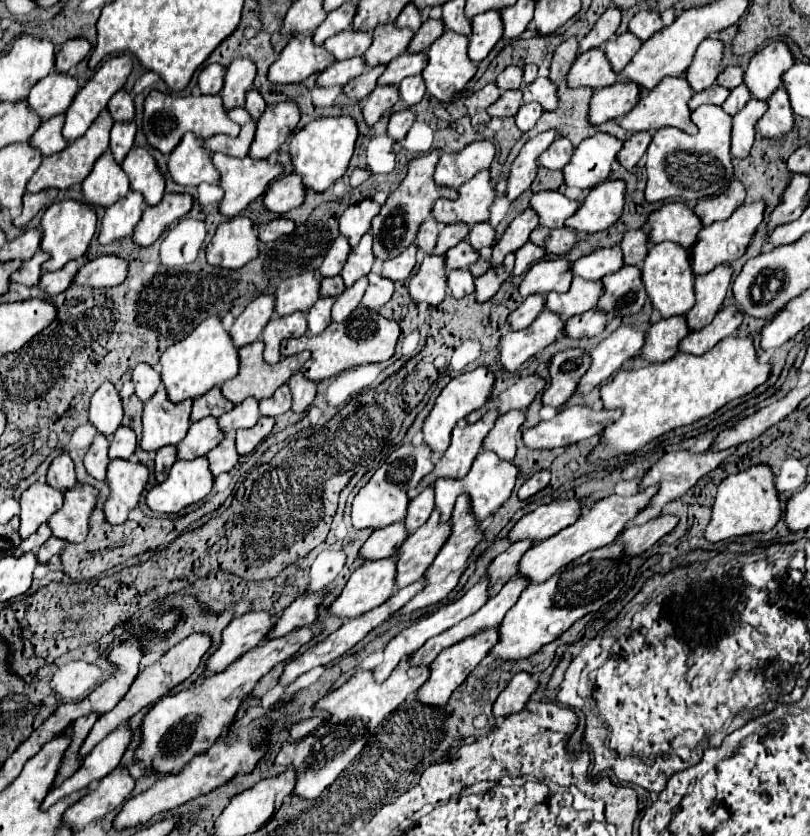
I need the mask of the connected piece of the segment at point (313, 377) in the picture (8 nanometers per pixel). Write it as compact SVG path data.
M357 307L343 323L329 323L327 329L317 337L299 337L299 339L287 339L281 343L281 355L297 355L301 351L309 351L309 361L303 363L301 373L309 381L323 381L327 377L333 377L341 371L347 371L357 365L369 365L369 363L381 363L393 357L395 345L399 339L399 323L385 319L377 311L367 311L365 307Z

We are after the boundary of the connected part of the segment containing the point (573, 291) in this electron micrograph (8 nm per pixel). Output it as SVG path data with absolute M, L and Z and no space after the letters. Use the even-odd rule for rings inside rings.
M575 277L571 283L571 289L567 293L547 293L547 309L559 311L565 319L585 313L593 309L603 295L601 281L585 281L581 277Z

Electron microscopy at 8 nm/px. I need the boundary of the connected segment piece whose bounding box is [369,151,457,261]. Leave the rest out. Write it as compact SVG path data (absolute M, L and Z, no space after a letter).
M433 151L429 155L421 155L409 161L409 171L407 177L401 181L401 185L397 187L395 193L391 193L385 201L385 205L381 207L379 215L373 217L371 223L371 235L373 235L373 255L381 261L385 259L393 259L397 257L401 251L405 251L417 235L419 225L431 217L431 207L439 197L447 197L453 199L457 195L455 189L449 187L435 187L435 181L431 179L433 171L435 171L435 163L439 159L439 151Z

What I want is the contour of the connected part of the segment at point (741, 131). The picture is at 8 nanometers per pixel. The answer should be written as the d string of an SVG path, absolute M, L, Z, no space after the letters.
M751 99L743 111L739 111L737 115L733 115L733 131L731 131L731 155L733 157L747 157L749 149L753 145L753 137L755 137L755 123L759 119L759 115L763 115L765 111L765 101L759 99Z

